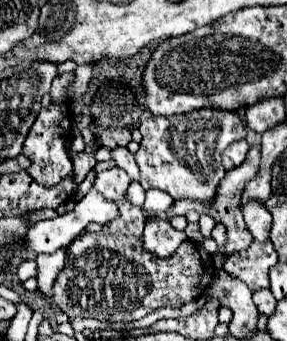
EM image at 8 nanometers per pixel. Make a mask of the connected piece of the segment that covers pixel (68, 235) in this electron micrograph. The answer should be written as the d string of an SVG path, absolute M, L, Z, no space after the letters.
M91 188L70 213L60 215L60 217L54 217L54 219L46 219L46 221L34 223L34 225L28 229L28 235L26 235L26 251L34 253L34 255L54 253L56 249L70 245L70 241L74 241L74 239L86 229L89 223L96 222L105 225L118 215L119 210L116 203L106 199L100 192L96 191L96 189Z

